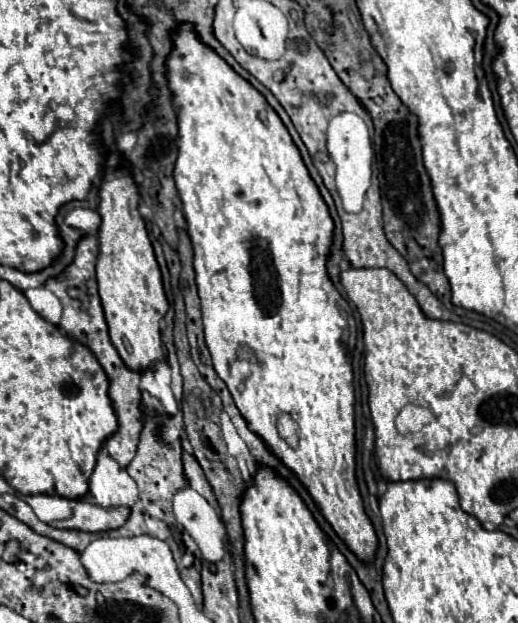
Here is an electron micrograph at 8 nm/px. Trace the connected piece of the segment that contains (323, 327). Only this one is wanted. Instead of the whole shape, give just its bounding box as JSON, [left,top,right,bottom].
[166,22,378,562]

